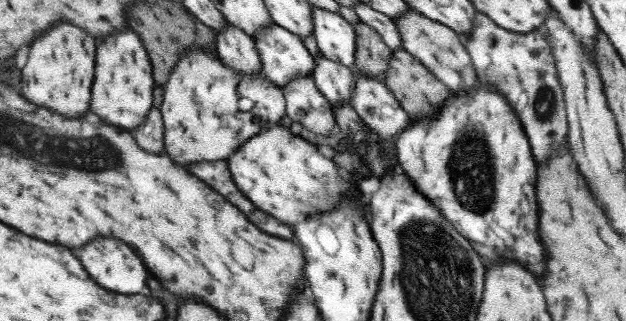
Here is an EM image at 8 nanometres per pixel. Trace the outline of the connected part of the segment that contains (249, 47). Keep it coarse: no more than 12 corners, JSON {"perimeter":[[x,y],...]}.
{"perimeter":[[229,23],[217,52],[239,73],[263,70],[256,39]]}

